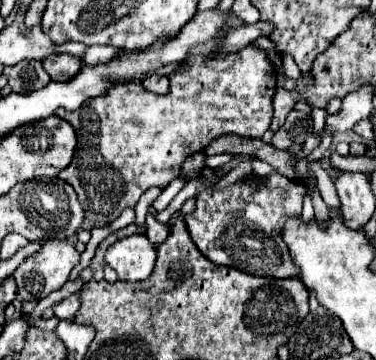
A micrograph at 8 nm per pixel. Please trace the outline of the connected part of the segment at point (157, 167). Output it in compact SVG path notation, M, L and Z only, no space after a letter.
M247 45L239 53L223 57L187 57L185 71L173 73L169 77L171 91L167 95L155 95L145 91L141 83L119 83L107 89L105 95L99 95L87 105L81 105L75 113L59 109L57 117L71 123L77 133L77 149L71 163L57 173L59 179L67 181L85 209L85 219L93 223L111 223L121 215L123 209L135 207L139 197L149 187L167 187L173 179L179 177L179 167L195 151L203 151L213 139L221 135L235 133L239 137L261 137L271 123L273 105L271 97L275 93L275 69L267 61L265 51Z

